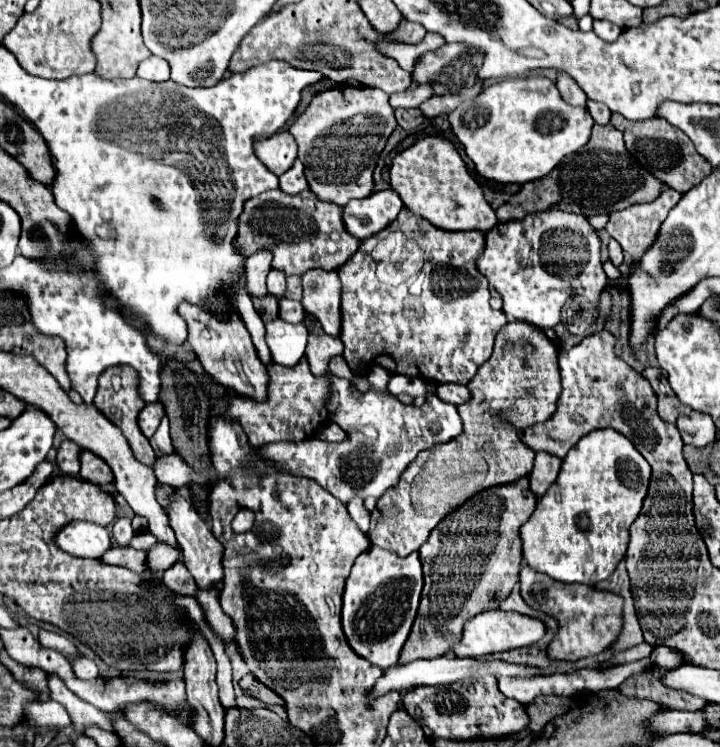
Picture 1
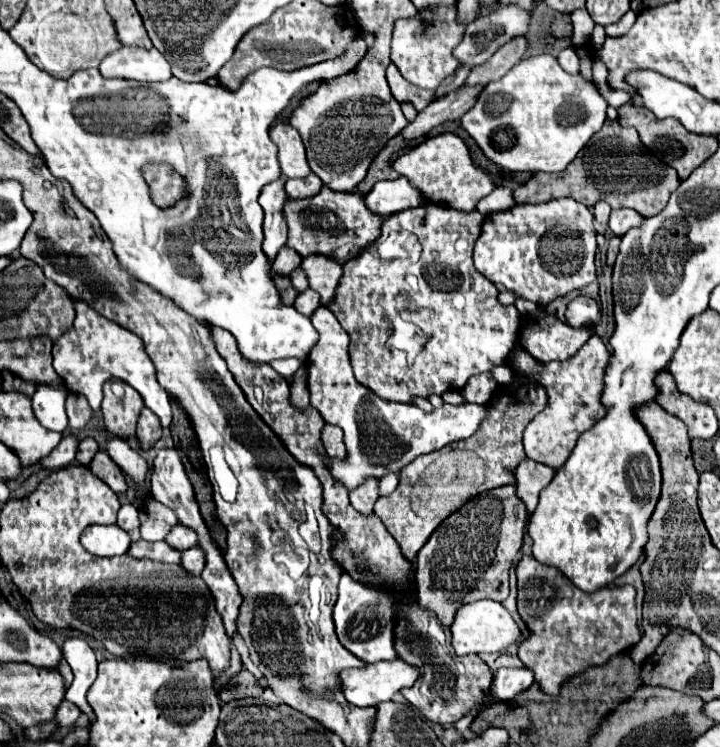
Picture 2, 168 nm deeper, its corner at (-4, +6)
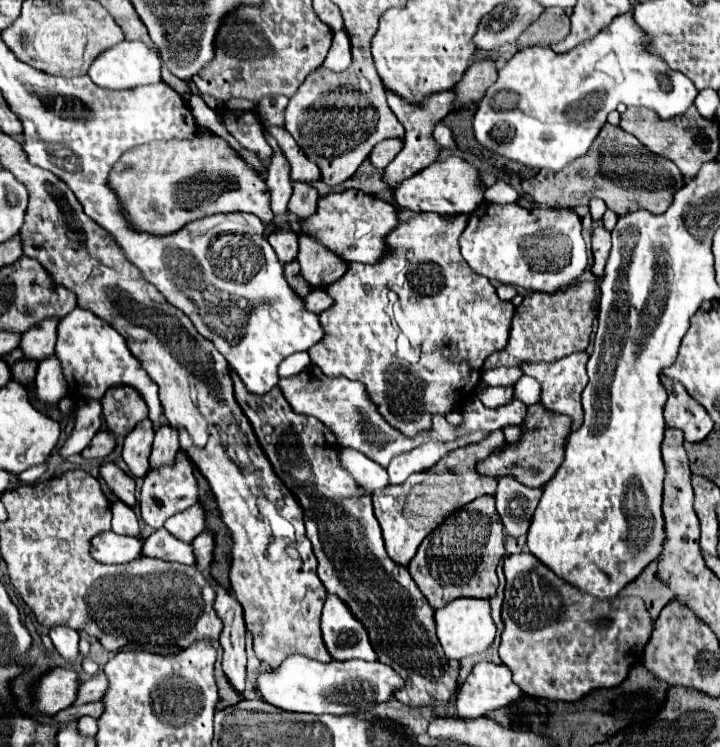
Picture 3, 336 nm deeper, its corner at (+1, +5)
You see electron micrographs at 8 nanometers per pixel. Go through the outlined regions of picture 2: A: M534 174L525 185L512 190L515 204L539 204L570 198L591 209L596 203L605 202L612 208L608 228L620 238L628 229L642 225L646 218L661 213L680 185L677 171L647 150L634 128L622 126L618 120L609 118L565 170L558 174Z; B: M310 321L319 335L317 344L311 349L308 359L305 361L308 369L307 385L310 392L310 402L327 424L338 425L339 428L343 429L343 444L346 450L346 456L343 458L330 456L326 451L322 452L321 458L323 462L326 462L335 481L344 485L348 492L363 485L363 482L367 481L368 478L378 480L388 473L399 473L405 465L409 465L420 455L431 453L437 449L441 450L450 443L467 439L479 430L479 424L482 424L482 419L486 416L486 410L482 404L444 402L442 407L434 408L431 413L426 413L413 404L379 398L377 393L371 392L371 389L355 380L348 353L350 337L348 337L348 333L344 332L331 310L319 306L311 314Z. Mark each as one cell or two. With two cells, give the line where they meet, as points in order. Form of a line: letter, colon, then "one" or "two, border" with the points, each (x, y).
A: two, border (612, 209), (630, 207), (638, 211), (645, 218)
B: one

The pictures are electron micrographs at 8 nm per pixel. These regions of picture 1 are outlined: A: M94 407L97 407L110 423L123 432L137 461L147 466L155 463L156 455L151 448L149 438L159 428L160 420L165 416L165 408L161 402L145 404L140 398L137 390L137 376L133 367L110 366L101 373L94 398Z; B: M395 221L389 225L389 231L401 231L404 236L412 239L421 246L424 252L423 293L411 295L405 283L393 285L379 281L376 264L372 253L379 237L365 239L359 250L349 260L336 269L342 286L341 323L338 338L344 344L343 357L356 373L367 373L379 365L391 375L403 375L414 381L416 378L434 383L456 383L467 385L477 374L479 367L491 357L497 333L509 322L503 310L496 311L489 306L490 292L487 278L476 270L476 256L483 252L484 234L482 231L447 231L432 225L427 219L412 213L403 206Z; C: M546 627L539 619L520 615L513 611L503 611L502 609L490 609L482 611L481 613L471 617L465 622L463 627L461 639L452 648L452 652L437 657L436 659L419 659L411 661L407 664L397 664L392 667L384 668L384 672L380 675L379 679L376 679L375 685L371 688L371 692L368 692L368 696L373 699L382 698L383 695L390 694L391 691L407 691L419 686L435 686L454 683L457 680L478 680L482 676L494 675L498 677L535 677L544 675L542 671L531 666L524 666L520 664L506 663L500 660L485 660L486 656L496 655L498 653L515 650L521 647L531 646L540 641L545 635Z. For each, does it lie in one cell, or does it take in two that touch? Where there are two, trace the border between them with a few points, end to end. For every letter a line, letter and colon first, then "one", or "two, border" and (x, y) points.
A: two, border (145, 404), (136, 416), (136, 423), (138, 428), (148, 438)
B: one
C: two, border (451, 653), (460, 657), (484, 659)

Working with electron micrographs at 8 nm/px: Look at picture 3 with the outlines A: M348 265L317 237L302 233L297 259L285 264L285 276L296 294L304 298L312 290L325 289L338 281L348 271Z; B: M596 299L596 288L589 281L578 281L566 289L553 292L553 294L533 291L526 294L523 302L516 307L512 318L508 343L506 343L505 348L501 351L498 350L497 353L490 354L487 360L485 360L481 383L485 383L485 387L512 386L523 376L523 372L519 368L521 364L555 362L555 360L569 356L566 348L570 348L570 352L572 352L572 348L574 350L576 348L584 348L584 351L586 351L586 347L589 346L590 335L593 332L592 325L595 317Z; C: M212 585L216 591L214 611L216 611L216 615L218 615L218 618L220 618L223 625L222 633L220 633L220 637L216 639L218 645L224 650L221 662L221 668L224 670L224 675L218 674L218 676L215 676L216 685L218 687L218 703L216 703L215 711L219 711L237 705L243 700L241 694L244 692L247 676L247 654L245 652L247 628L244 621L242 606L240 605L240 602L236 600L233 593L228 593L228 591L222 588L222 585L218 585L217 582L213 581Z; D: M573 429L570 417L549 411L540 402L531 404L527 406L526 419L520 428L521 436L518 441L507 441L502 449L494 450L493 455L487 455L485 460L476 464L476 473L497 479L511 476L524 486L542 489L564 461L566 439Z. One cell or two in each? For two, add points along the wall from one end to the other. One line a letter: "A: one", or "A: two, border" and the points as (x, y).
A: two, border (296, 259), (300, 267), (300, 274), (314, 289)
B: two, border (518, 367), (515, 365), (496, 365), (483, 371)
C: two, border (222, 675), (229, 685), (240, 694)
D: one

